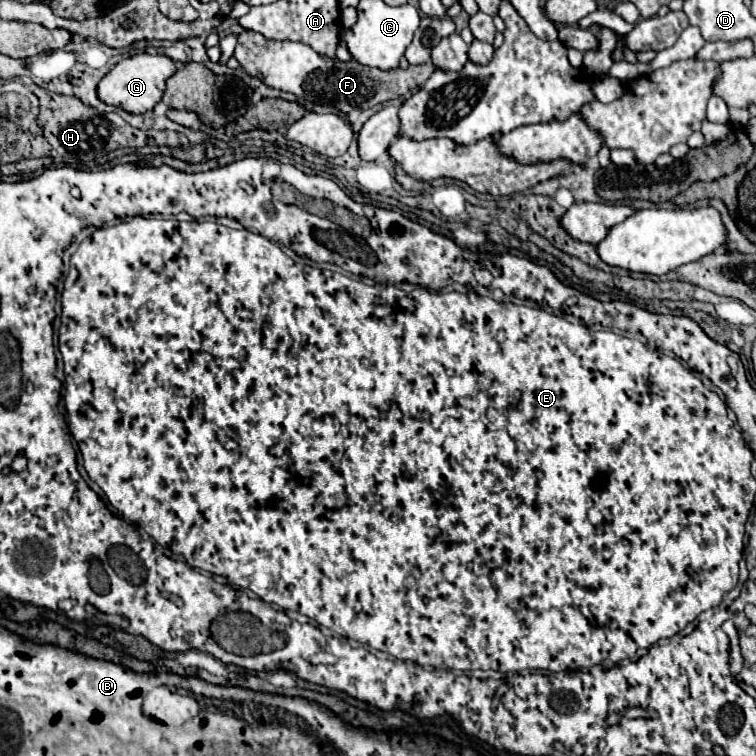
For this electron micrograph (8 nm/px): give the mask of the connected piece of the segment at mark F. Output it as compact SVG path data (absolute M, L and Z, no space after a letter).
M242 31L238 35L238 45L234 57L240 67L266 83L268 87L294 93L298 101L310 101L316 105L328 105L338 109L340 113L348 113L352 109L368 109L378 103L406 97L414 89L418 89L434 71L432 63L410 65L408 69L396 71L376 71L372 67L364 67L354 59L350 63L342 63L338 59L328 59L312 51L312 47L294 41L272 41L264 39L260 33Z

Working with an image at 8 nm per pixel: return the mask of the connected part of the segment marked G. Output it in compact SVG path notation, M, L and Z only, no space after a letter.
M136 53L124 61L120 61L114 69L110 69L102 81L98 83L98 99L106 105L114 105L118 109L124 109L132 115L142 115L146 111L152 111L154 105L162 99L166 79L176 71L176 63L164 55L148 55L148 53Z

